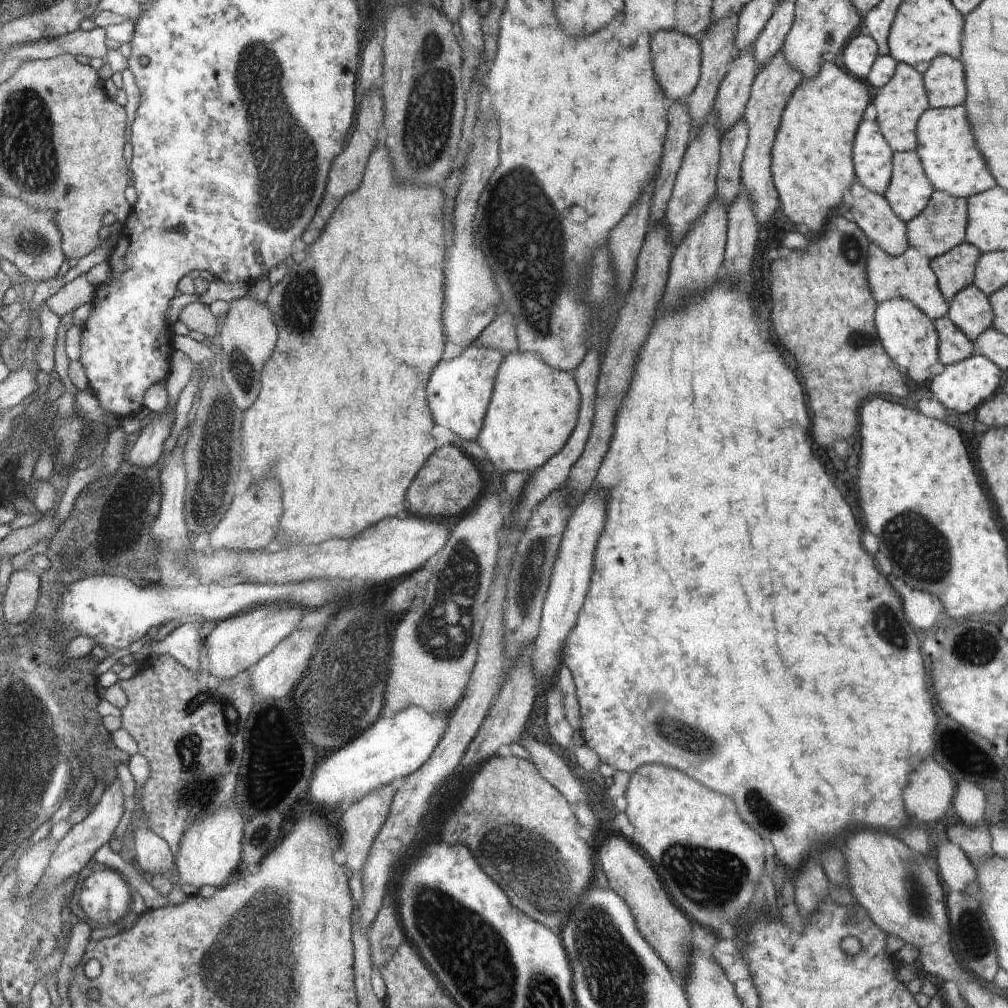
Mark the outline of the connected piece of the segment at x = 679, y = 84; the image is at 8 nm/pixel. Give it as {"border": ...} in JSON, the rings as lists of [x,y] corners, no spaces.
{"border":[[[659,30],[653,36],[653,70],[659,85],[671,100],[686,99],[697,88],[701,76],[700,47],[696,36],[682,34],[675,30]]]}

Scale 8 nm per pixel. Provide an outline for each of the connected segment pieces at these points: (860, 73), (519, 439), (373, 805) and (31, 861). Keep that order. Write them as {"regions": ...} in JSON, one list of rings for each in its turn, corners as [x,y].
{"regions":[[[[860,34],[850,39],[842,60],[850,74],[855,74],[858,78],[868,78],[878,56],[877,42],[870,35]]],[[[510,352],[498,373],[498,390],[493,390],[494,402],[490,402],[490,414],[486,415],[486,426],[481,426],[482,434],[476,442],[485,450],[489,469],[507,473],[524,471],[532,473],[544,466],[568,444],[580,418],[581,393],[572,373],[559,371],[531,352]]],[[[384,785],[378,790],[361,796],[358,800],[355,800],[344,808],[342,820],[339,823],[339,829],[342,830],[343,834],[342,848],[347,854],[346,864],[352,872],[359,872],[360,877],[363,875],[363,868],[374,838],[377,837],[381,826],[389,817],[395,792],[396,789],[392,785]]],[[[45,837],[34,846],[30,846],[18,860],[20,882],[17,887],[17,895],[31,893],[48,866],[52,853],[57,847],[57,840]]]]}

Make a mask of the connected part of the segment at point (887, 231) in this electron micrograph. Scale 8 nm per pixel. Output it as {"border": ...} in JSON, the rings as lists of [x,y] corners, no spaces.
{"border":[[[861,183],[850,186],[854,202],[850,214],[854,222],[890,256],[900,256],[909,247],[907,226],[890,208],[882,195],[869,191]]]}

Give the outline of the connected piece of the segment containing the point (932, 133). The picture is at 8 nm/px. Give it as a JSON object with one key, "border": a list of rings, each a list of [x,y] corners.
{"border":[[[964,105],[926,109],[918,119],[916,138],[915,151],[928,182],[936,191],[967,199],[996,185],[994,177],[987,169],[985,158],[976,146]]]}

